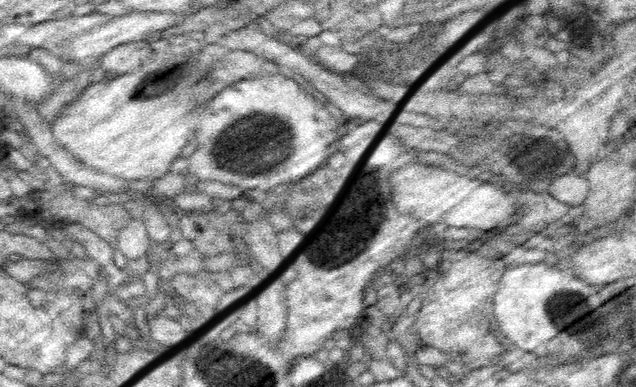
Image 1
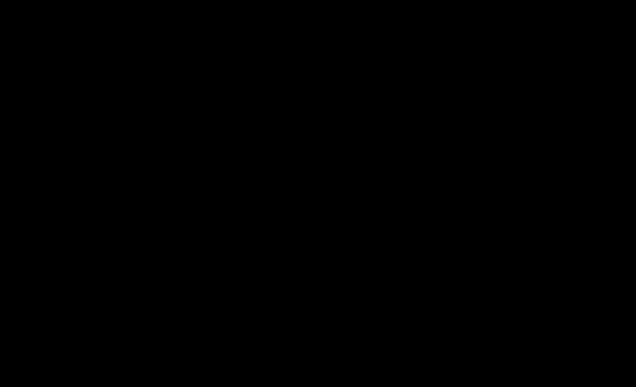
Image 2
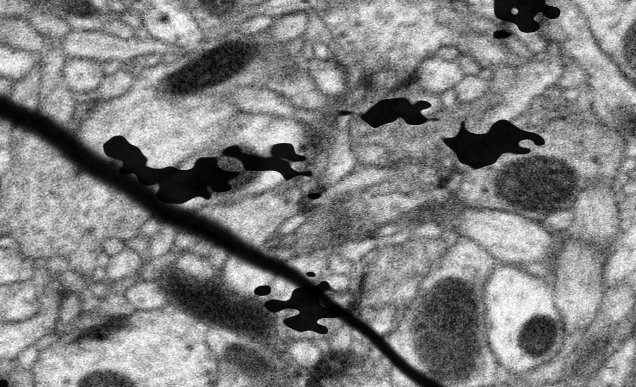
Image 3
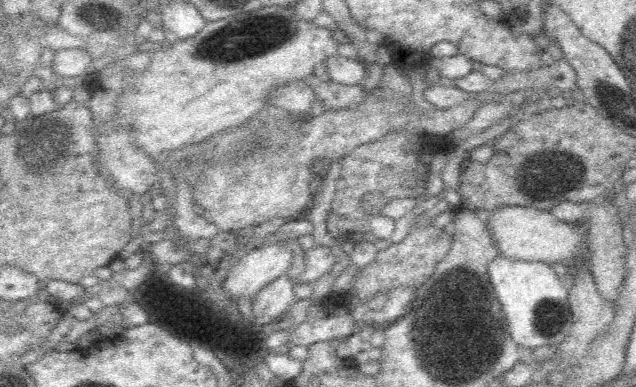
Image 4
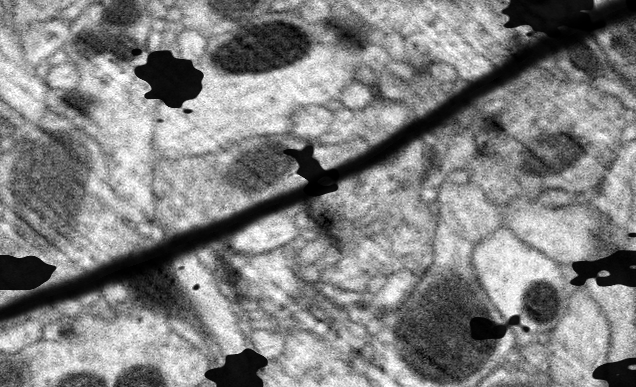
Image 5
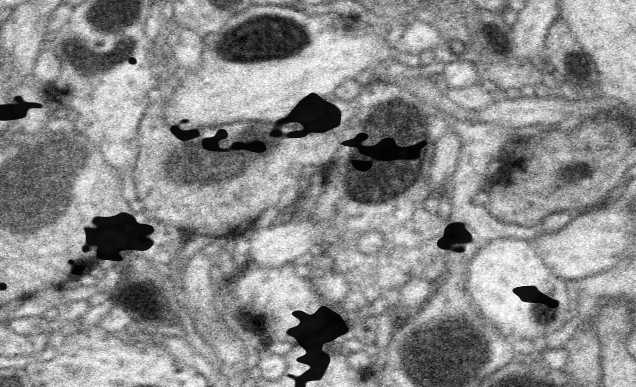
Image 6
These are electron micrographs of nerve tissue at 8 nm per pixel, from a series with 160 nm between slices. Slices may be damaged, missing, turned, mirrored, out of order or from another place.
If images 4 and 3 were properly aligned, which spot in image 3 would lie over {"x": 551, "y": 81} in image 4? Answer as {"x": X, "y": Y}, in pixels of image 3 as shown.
{"x": 548, "y": 91}

